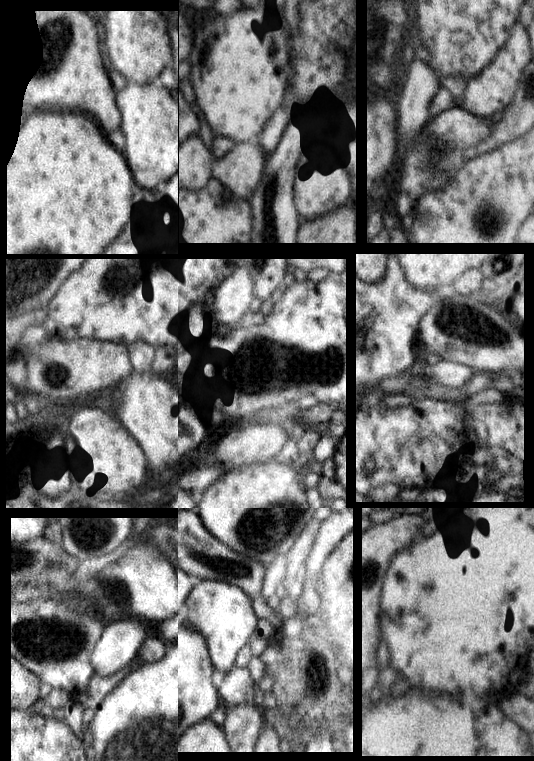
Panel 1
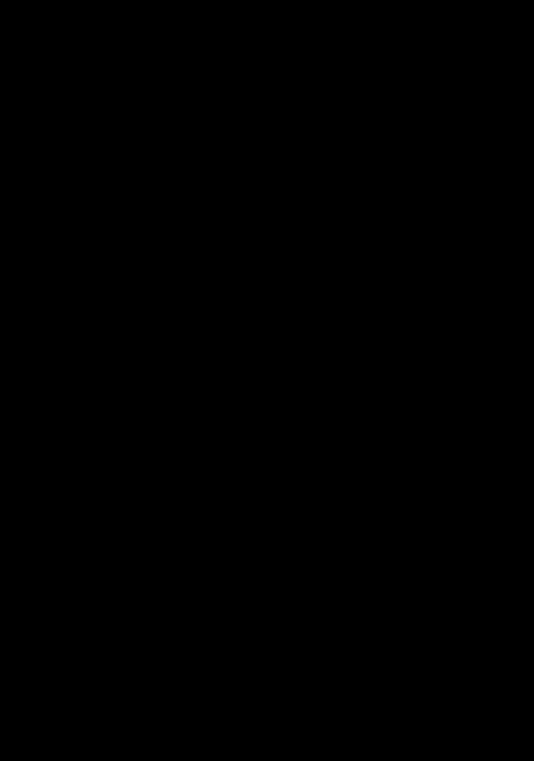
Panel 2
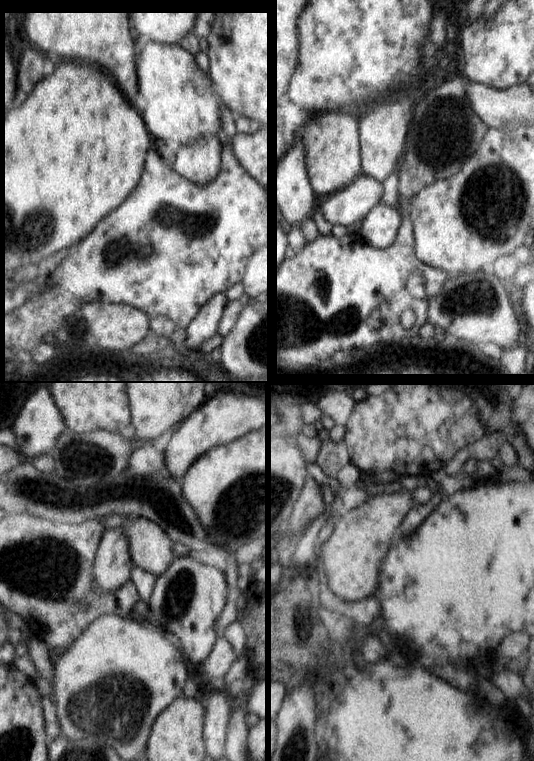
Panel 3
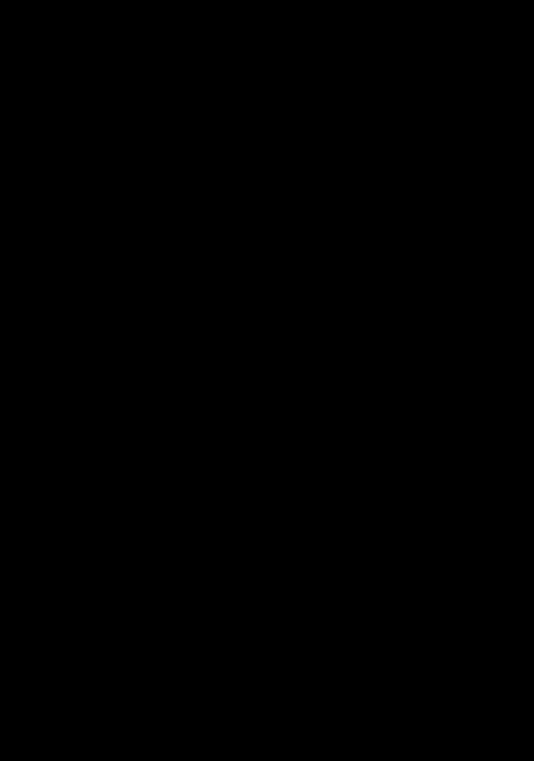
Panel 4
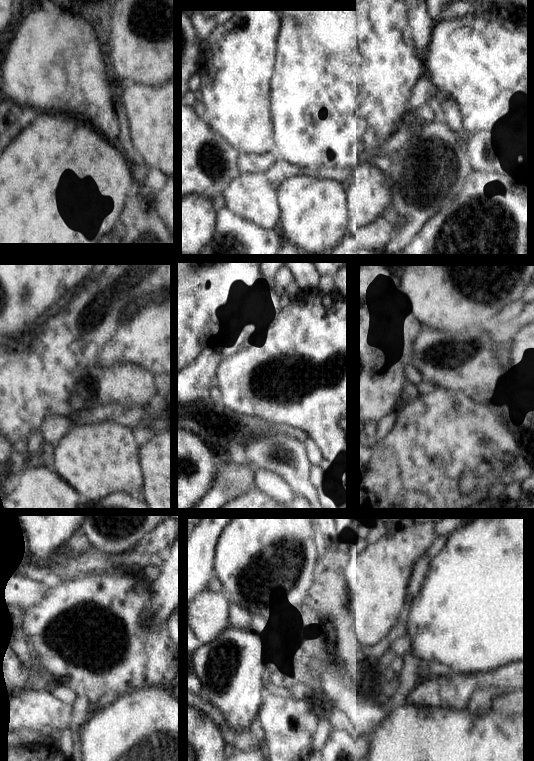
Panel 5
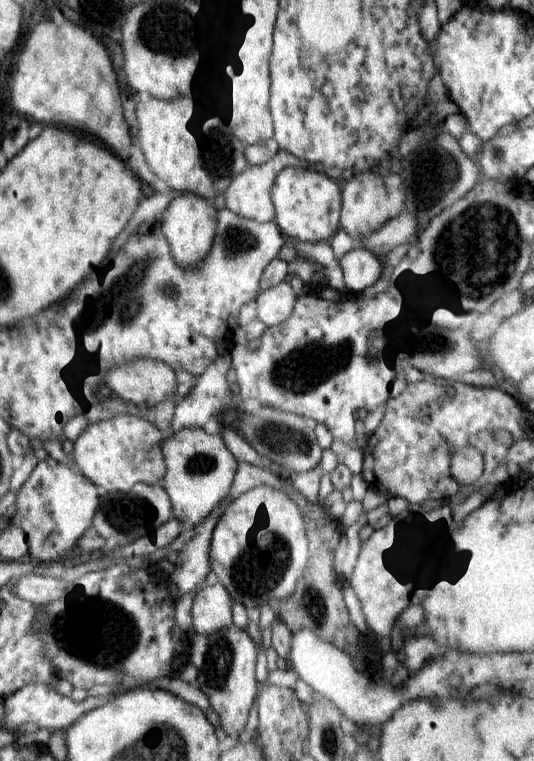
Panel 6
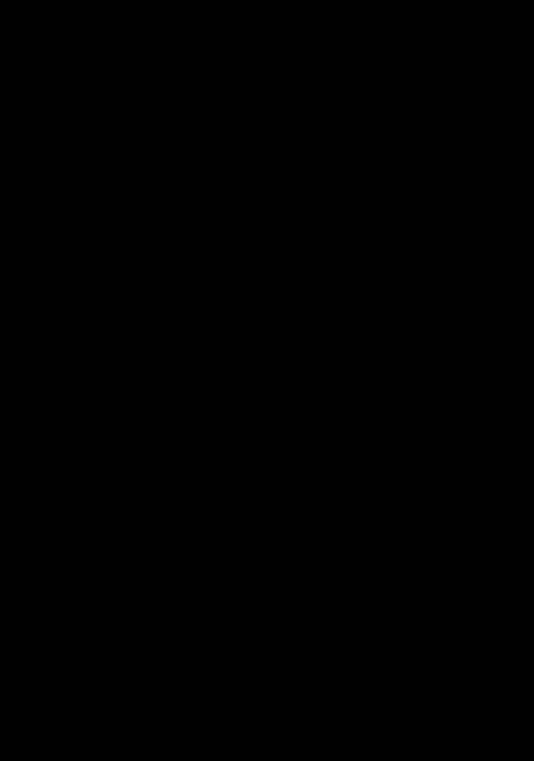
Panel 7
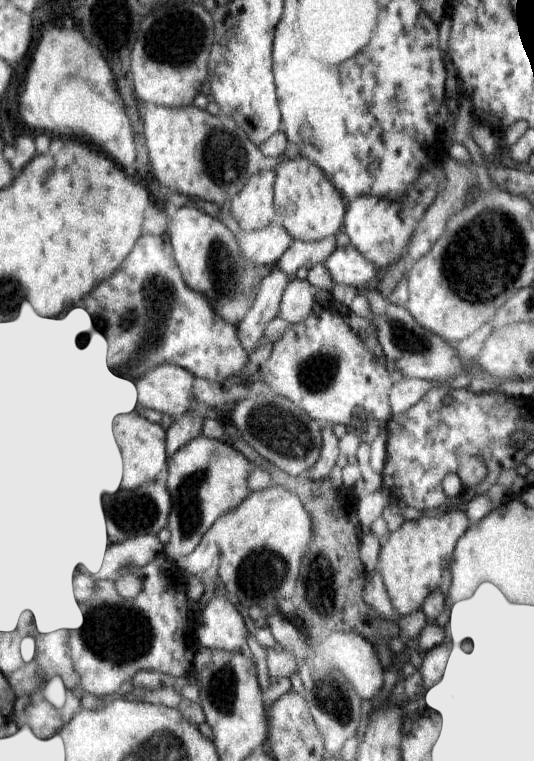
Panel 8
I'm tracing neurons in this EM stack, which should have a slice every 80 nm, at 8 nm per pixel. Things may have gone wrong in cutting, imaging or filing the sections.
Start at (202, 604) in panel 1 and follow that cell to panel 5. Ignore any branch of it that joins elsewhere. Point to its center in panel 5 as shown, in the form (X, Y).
(232, 668)

